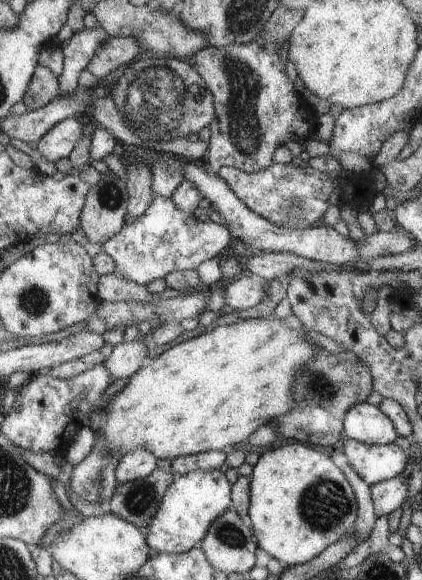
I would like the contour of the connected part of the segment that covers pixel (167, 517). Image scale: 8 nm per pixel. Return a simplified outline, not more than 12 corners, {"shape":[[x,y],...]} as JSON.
{"shape":[[220,470],[175,475],[143,530],[182,554],[230,506]]}

